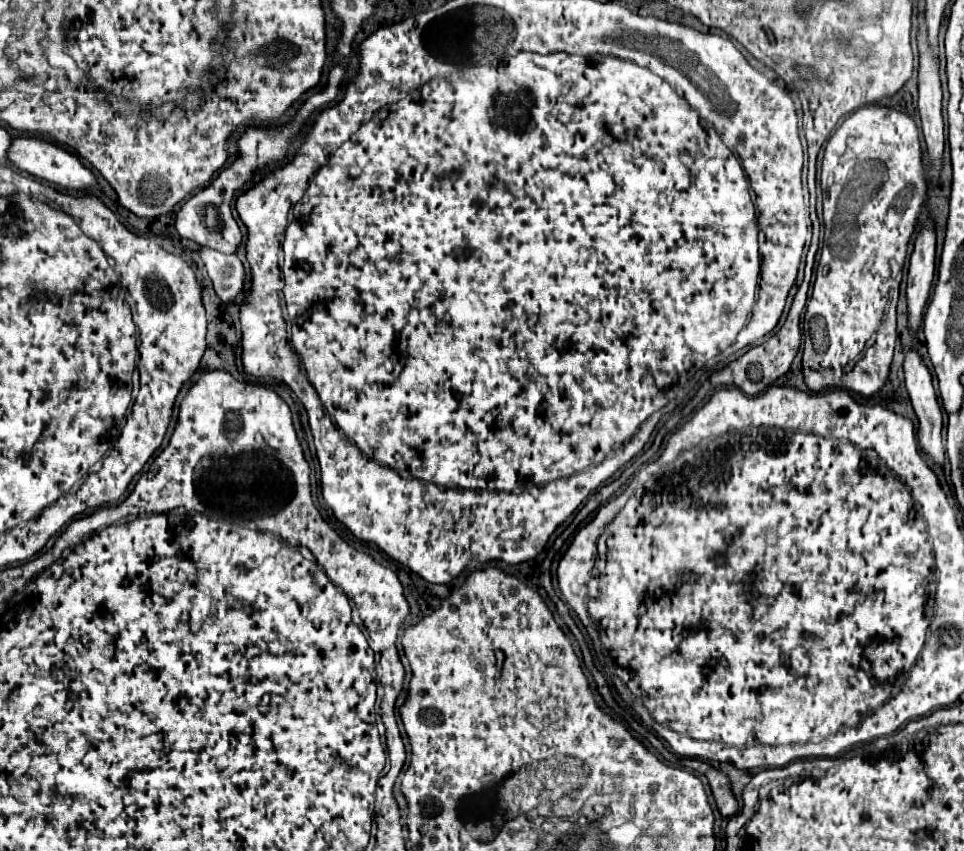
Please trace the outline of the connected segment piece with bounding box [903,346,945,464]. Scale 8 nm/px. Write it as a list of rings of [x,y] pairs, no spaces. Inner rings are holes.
[[[911,346],[905,354],[905,386],[913,402],[913,410],[919,420],[919,444],[933,462],[945,462],[945,448],[941,442],[941,406],[933,388],[933,378],[925,366],[919,350]]]

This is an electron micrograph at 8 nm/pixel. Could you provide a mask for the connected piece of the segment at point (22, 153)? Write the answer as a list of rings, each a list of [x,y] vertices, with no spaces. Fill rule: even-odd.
[[[21,136],[21,138],[13,138],[11,148],[9,148],[9,160],[19,168],[25,170],[41,180],[47,180],[59,188],[67,188],[67,190],[91,190],[97,188],[97,178],[93,176],[91,170],[87,170],[79,158],[51,142],[45,142],[41,138],[31,138],[31,136]]]

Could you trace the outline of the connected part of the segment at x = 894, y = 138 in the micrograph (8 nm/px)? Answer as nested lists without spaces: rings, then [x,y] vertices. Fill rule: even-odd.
[[[876,104],[851,114],[827,142],[821,166],[821,188],[825,244],[813,294],[805,312],[803,374],[807,386],[815,392],[825,386],[839,386],[861,396],[873,396],[881,390],[889,374],[898,338],[896,308],[900,285],[896,284],[899,284],[902,275],[892,277],[892,273],[900,274],[902,269],[891,269],[891,262],[903,268],[907,242],[913,234],[913,226],[927,192],[921,144],[913,118]]]

